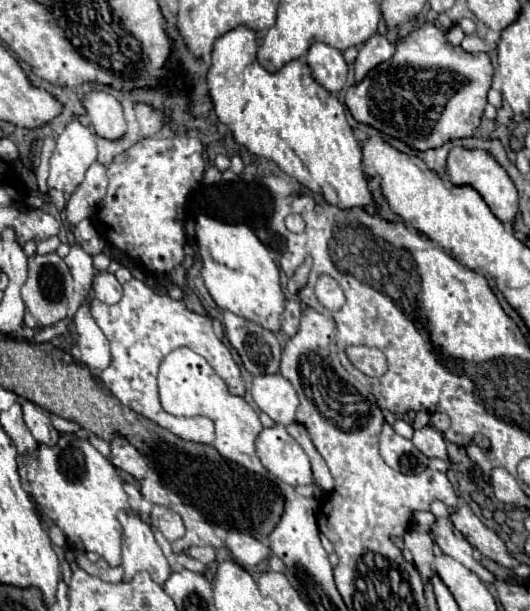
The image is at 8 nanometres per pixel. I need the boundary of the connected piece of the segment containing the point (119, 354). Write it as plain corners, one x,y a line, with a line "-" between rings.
130,279
124,283
124,297
116,305
106,305
98,299
92,299
92,317
102,329
102,333
110,341
112,363
98,377
100,381
120,399
120,403
128,405
136,413
146,419
158,423
170,433
194,441
194,443
212,443
214,441
214,425
206,417
174,417
168,415
158,401
156,375
160,361
178,347
190,347
198,355
202,355
214,371
224,379
230,393
244,395
244,381
236,361
232,359
230,349
216,337
212,329
212,319
208,315
198,315
188,311
184,301
176,301
170,295
162,295
140,279

